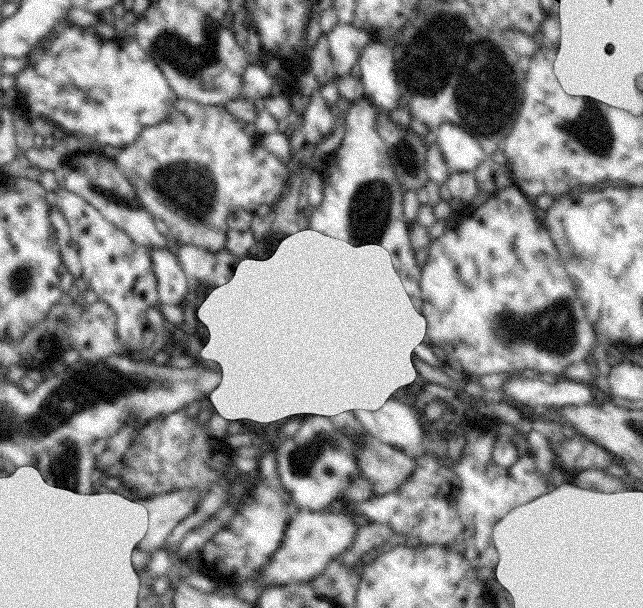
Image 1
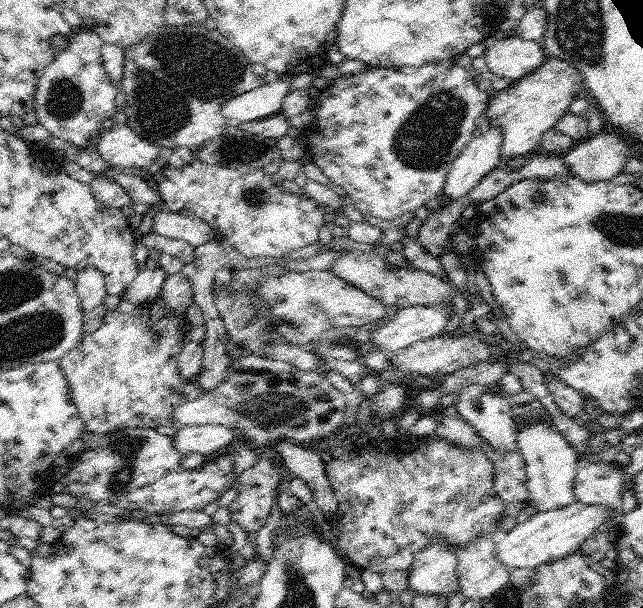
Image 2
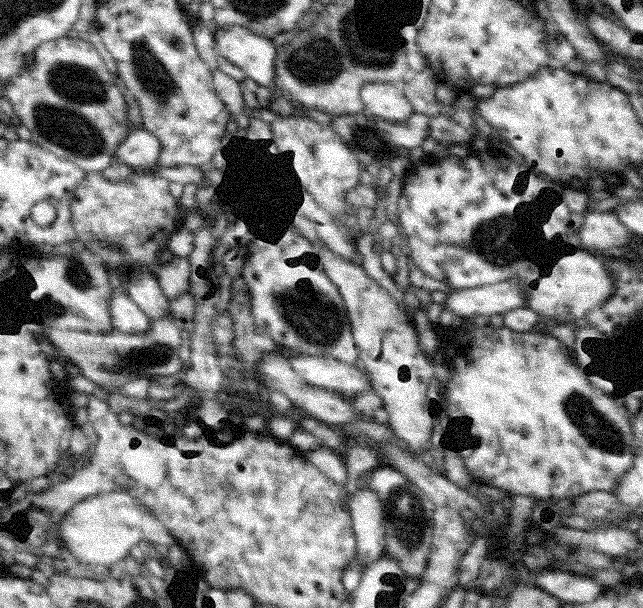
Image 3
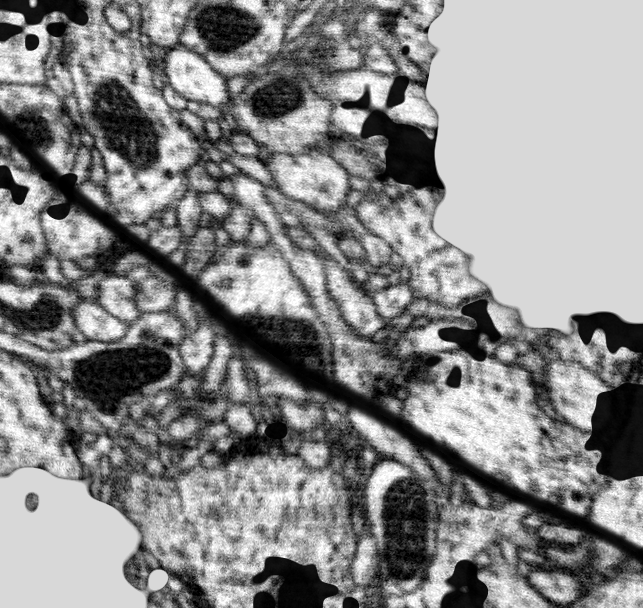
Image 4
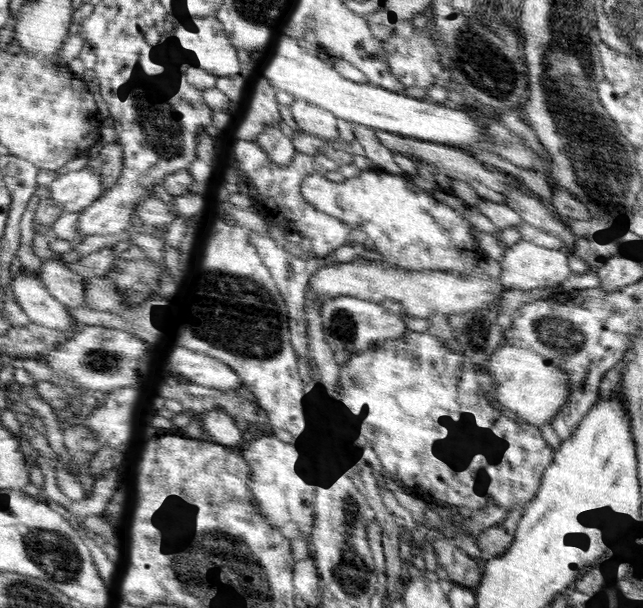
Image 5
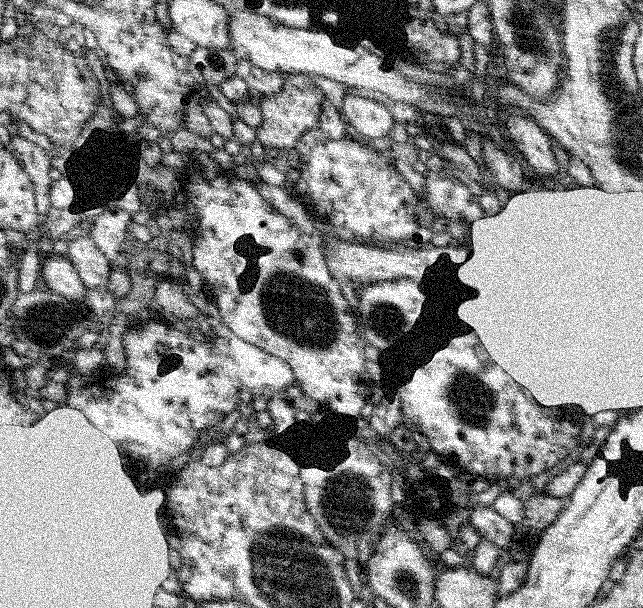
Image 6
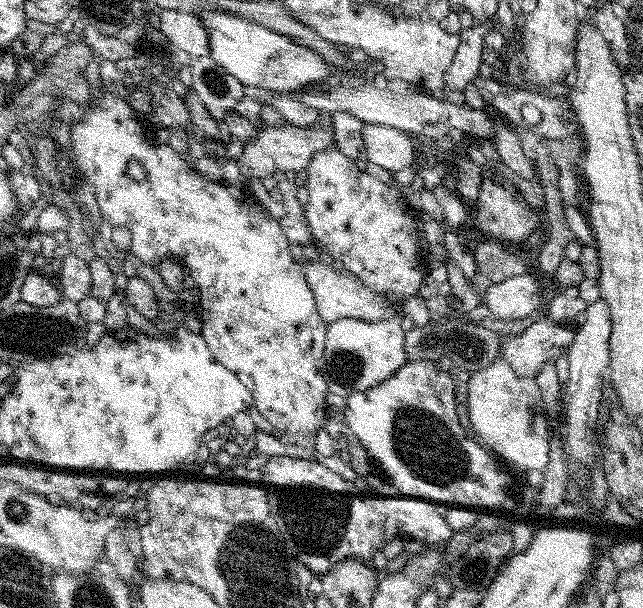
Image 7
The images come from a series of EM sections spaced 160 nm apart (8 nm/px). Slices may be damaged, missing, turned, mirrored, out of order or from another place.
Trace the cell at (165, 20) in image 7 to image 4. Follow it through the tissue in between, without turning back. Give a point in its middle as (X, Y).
(188, 73)

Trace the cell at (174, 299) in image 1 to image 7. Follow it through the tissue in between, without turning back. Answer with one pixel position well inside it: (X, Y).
(37, 291)

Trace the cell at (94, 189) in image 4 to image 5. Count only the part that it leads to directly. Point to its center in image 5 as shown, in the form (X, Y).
(76, 191)

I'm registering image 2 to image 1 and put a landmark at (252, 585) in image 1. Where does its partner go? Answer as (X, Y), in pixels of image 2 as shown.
(550, 483)

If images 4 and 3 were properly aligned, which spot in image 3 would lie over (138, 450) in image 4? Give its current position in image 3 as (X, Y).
(130, 424)

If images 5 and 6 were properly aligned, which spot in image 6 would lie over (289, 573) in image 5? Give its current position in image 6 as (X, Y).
(347, 571)

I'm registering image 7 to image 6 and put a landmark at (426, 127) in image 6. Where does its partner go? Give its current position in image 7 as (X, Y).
(444, 164)

